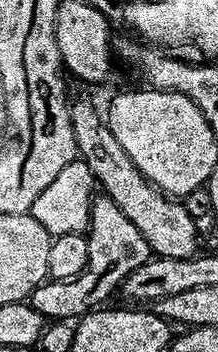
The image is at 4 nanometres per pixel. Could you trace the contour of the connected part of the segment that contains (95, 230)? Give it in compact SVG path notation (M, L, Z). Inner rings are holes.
M103 193L97 194L92 201L92 219L88 222L86 232L88 248L90 249L90 257L86 261L86 269L82 269L82 273L73 279L52 279L45 281L32 290L30 302L32 307L38 313L44 315L48 321L72 321L77 317L83 317L89 311L99 308L112 294L119 292L122 285L126 281L126 277L130 277L130 273L134 273L134 269L138 269L138 265L142 265L150 257L150 248L146 237L142 237L142 233L138 233L138 228L134 225L134 221L130 221L130 217L126 217L126 213L122 213L122 209L118 209L118 205L114 205L114 201L108 195Z

